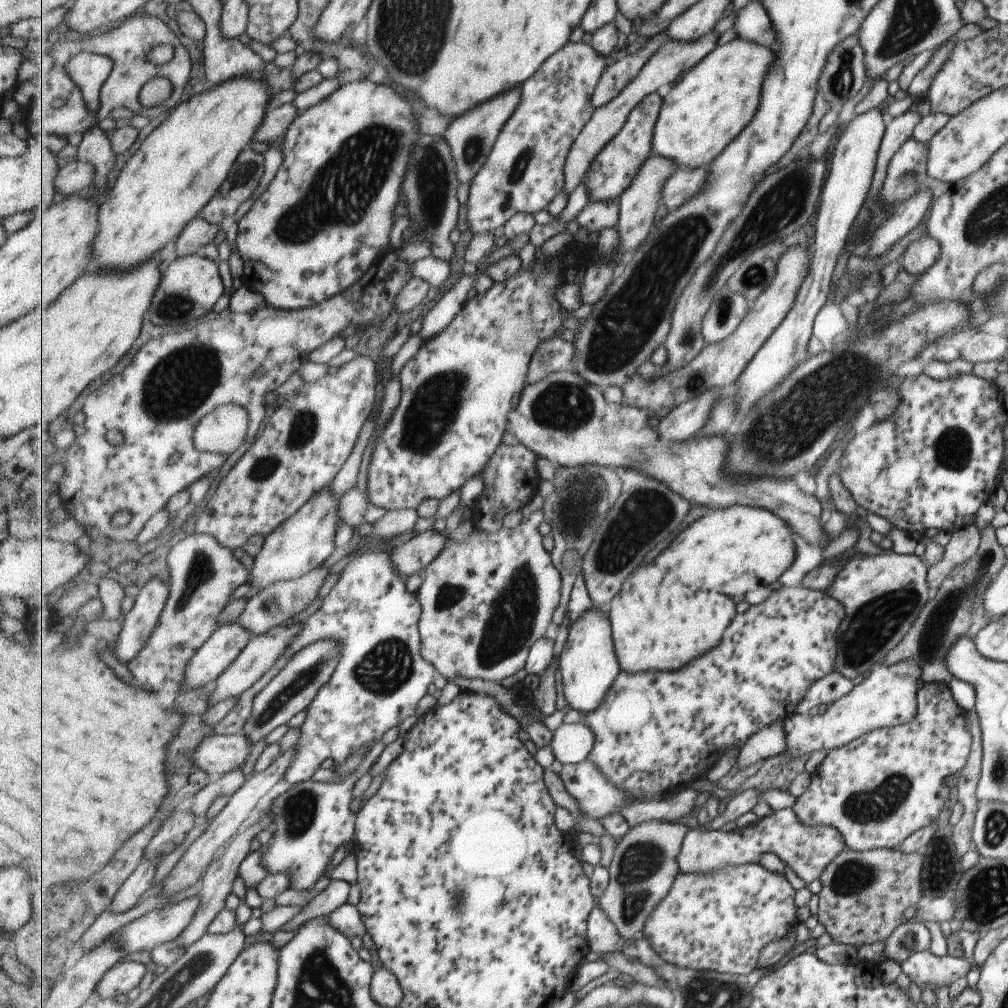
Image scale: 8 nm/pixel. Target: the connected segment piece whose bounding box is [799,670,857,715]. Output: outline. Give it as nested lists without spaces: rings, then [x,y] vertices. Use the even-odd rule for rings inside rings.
[[[836,670],[832,671],[830,675],[823,676],[809,689],[801,703],[799,713],[801,715],[810,714],[816,711],[820,704],[828,705],[840,700],[854,688],[856,682],[842,676]]]

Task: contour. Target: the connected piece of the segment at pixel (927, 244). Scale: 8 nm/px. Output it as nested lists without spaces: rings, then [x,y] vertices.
[[[930,236],[911,242],[903,254],[903,266],[910,274],[924,274],[941,255],[940,243]]]

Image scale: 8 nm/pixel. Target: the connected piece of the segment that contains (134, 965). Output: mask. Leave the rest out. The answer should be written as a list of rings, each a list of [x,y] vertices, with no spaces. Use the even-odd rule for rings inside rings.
[[[140,961],[118,963],[99,984],[96,998],[115,999],[132,994],[148,976],[148,966]]]

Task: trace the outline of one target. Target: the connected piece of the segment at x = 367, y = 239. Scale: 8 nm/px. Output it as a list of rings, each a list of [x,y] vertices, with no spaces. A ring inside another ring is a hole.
[[[366,78],[342,86],[332,96],[302,113],[288,131],[285,146],[282,148],[284,162],[275,179],[257,199],[252,210],[246,214],[243,220],[239,221],[240,228],[236,243],[244,262],[244,285],[255,288],[268,297],[269,306],[279,309],[300,310],[318,306],[358,283],[372,268],[376,259],[391,248],[390,236],[392,236],[392,230],[394,230],[394,224],[396,224],[396,208],[402,202],[404,180],[406,180],[406,174],[408,174],[408,168],[410,168],[410,162],[412,162],[412,156],[414,156],[414,148],[416,148],[420,138],[422,138],[420,120],[414,112],[412,102],[408,98],[404,98],[391,84],[375,84],[372,80]]]

